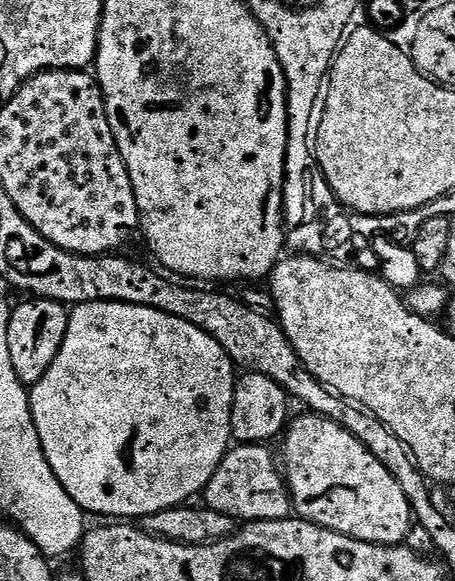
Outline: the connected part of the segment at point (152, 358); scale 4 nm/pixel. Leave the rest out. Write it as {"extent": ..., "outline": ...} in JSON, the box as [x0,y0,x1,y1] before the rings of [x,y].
{"extent":[30,300,237,518],"outline":[[[115,300],[89,301],[72,307],[67,321],[65,342],[53,358],[49,370],[36,384],[30,385],[31,413],[37,426],[37,435],[45,450],[45,458],[57,474],[61,486],[77,502],[84,513],[108,512],[111,518],[142,518],[151,512],[160,512],[166,508],[178,508],[186,505],[190,496],[195,496],[206,489],[213,478],[217,466],[229,451],[232,443],[230,414],[234,402],[237,368],[221,345],[203,329],[190,324],[181,317],[170,316],[159,309],[147,308],[145,305],[119,303]]]}

